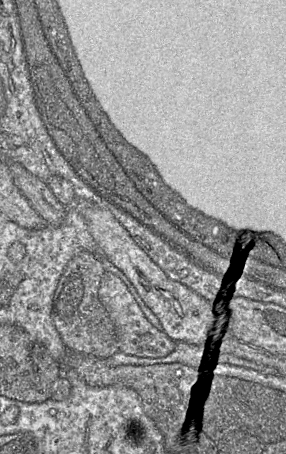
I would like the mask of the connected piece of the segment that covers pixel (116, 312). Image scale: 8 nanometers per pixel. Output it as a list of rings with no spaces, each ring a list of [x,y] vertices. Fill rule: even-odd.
[[[105,271],[102,277],[99,299],[115,326],[121,352],[140,357],[160,358],[175,350],[177,343],[164,331],[159,331],[150,324],[123,281],[111,272]]]

